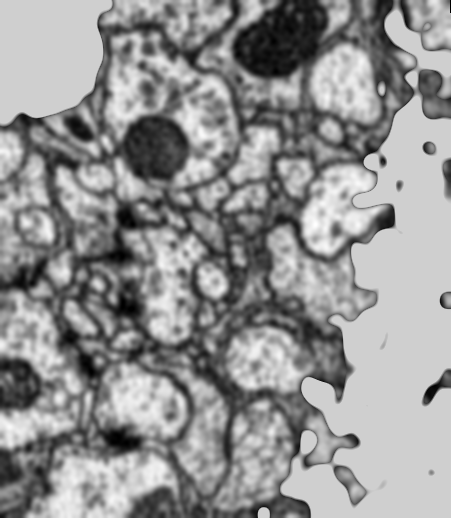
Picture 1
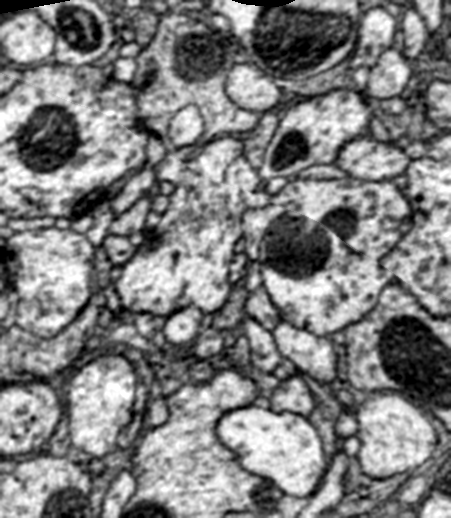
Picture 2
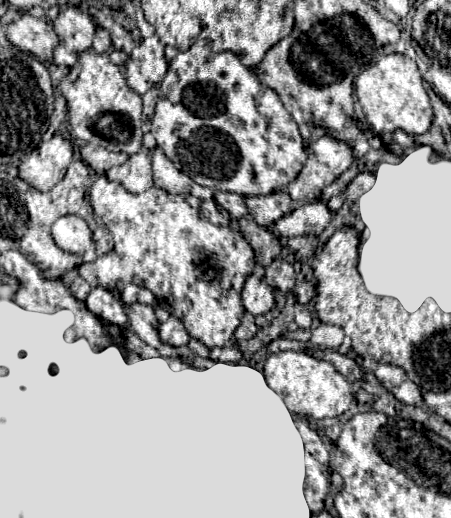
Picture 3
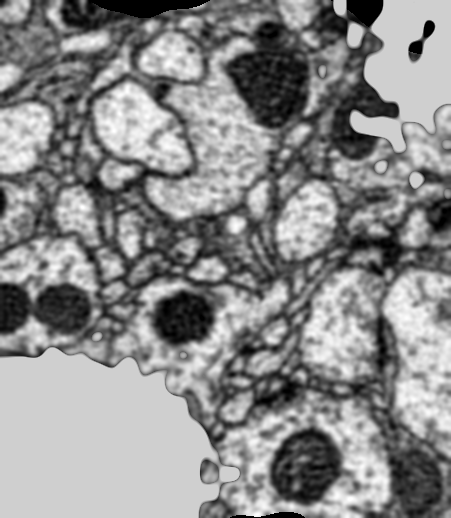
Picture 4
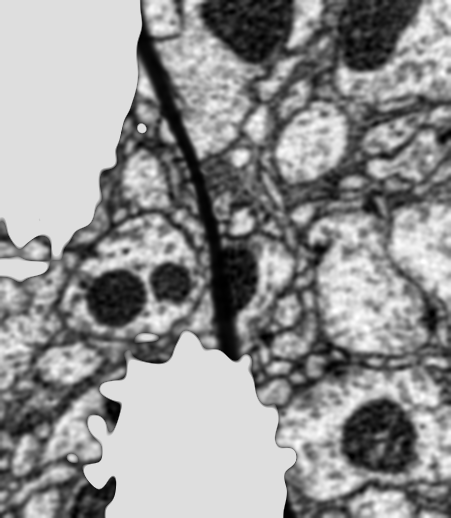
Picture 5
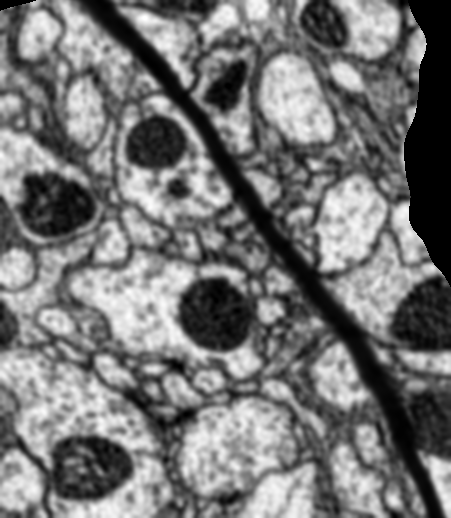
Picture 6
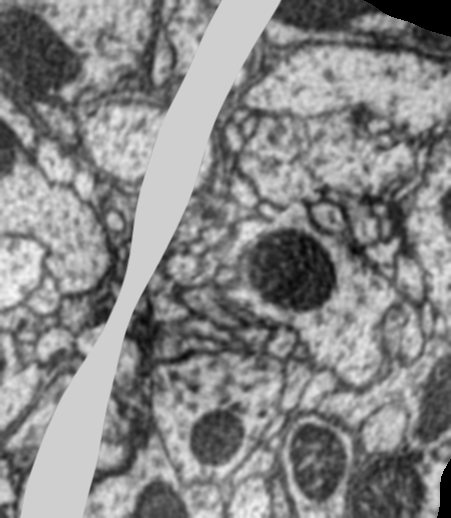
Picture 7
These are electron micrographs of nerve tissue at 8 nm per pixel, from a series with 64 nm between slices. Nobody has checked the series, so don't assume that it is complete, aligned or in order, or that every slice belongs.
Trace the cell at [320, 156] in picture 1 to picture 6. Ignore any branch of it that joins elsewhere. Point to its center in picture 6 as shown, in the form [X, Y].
[313, 191]

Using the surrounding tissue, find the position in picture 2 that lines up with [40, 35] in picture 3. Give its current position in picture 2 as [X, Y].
[379, 42]

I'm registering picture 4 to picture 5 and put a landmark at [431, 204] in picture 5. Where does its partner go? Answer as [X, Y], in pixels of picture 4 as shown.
[424, 269]

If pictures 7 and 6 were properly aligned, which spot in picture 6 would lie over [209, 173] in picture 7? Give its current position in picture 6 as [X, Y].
[312, 381]

